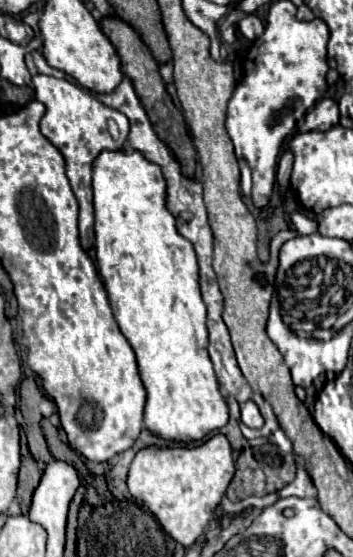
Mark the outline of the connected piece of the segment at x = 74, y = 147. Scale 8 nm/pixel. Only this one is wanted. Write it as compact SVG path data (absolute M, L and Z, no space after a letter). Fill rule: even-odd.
M38 74L32 78L36 88L36 100L46 106L46 114L40 122L42 134L64 154L66 158L66 172L70 186L80 204L80 242L84 250L94 246L94 206L92 206L92 164L102 150L124 150L130 124L128 118L114 110L100 100L96 100L88 90L80 88L70 80L60 80L54 76ZM108 120L114 120L118 126L118 136L114 138L108 130Z

